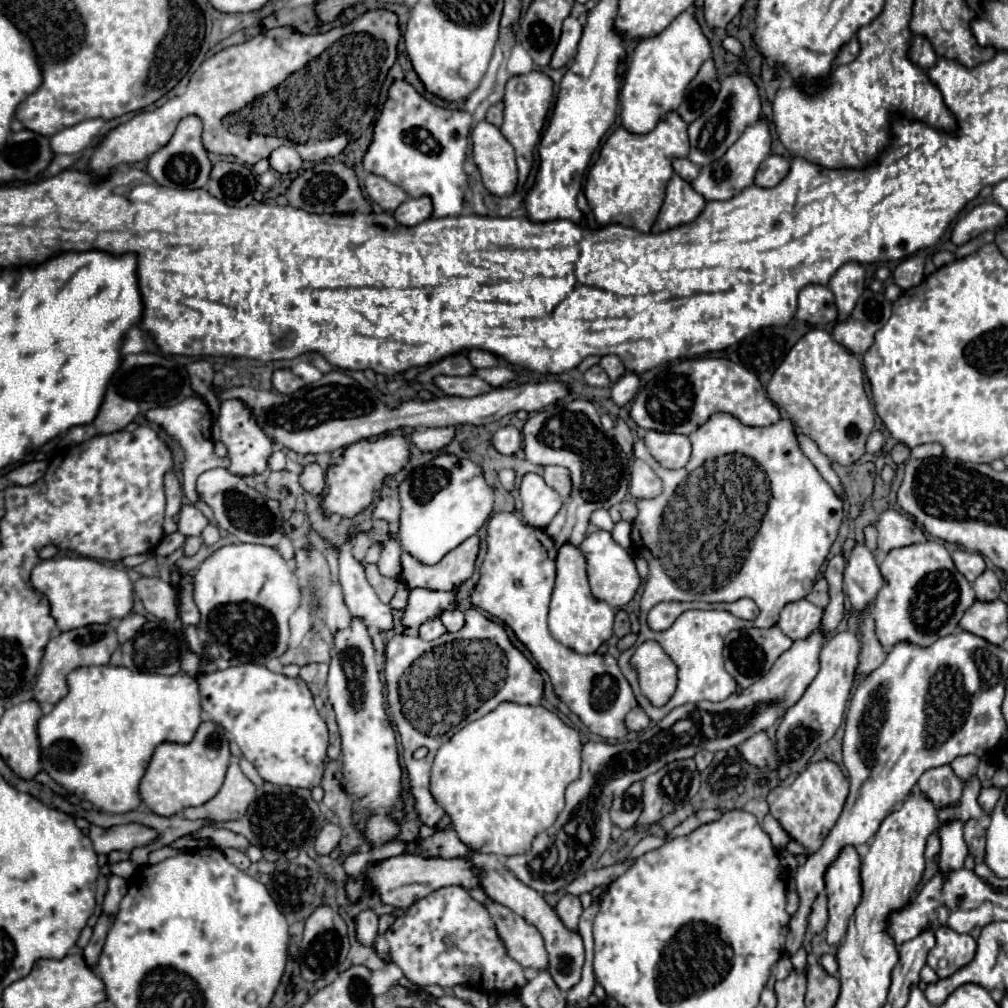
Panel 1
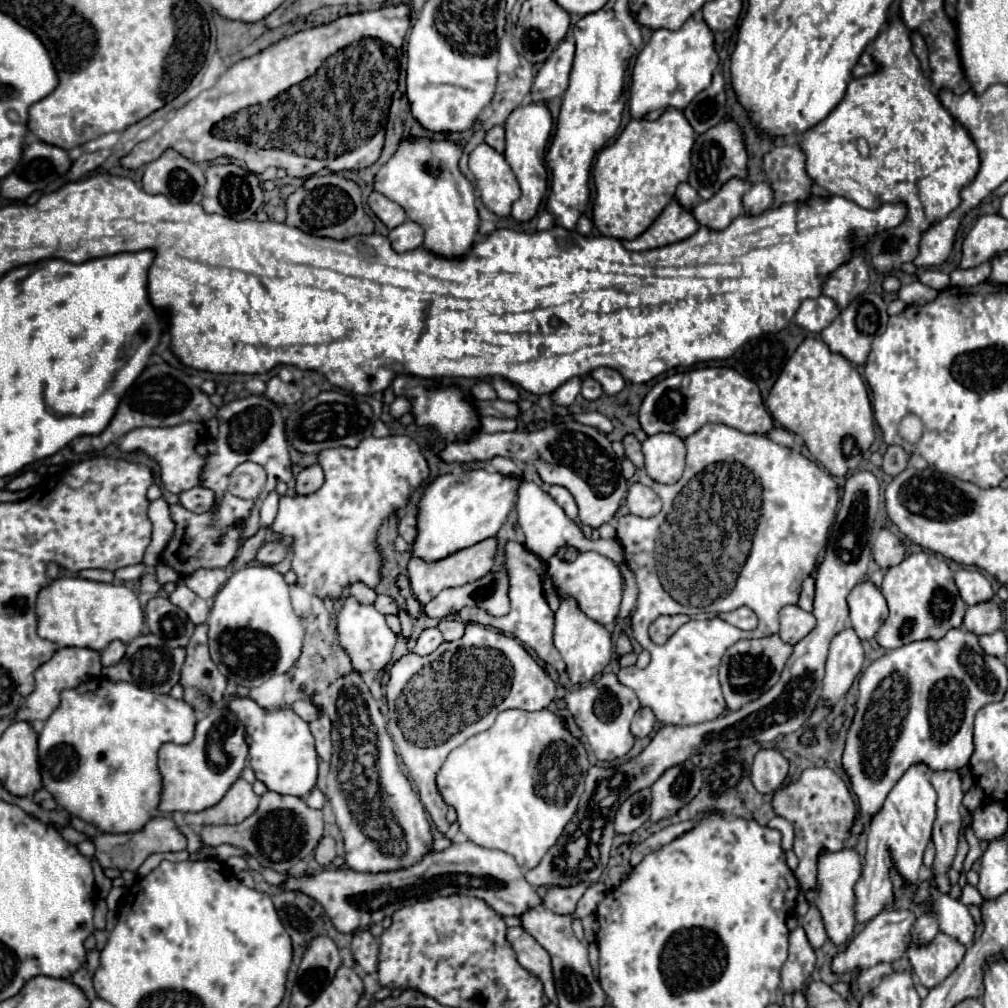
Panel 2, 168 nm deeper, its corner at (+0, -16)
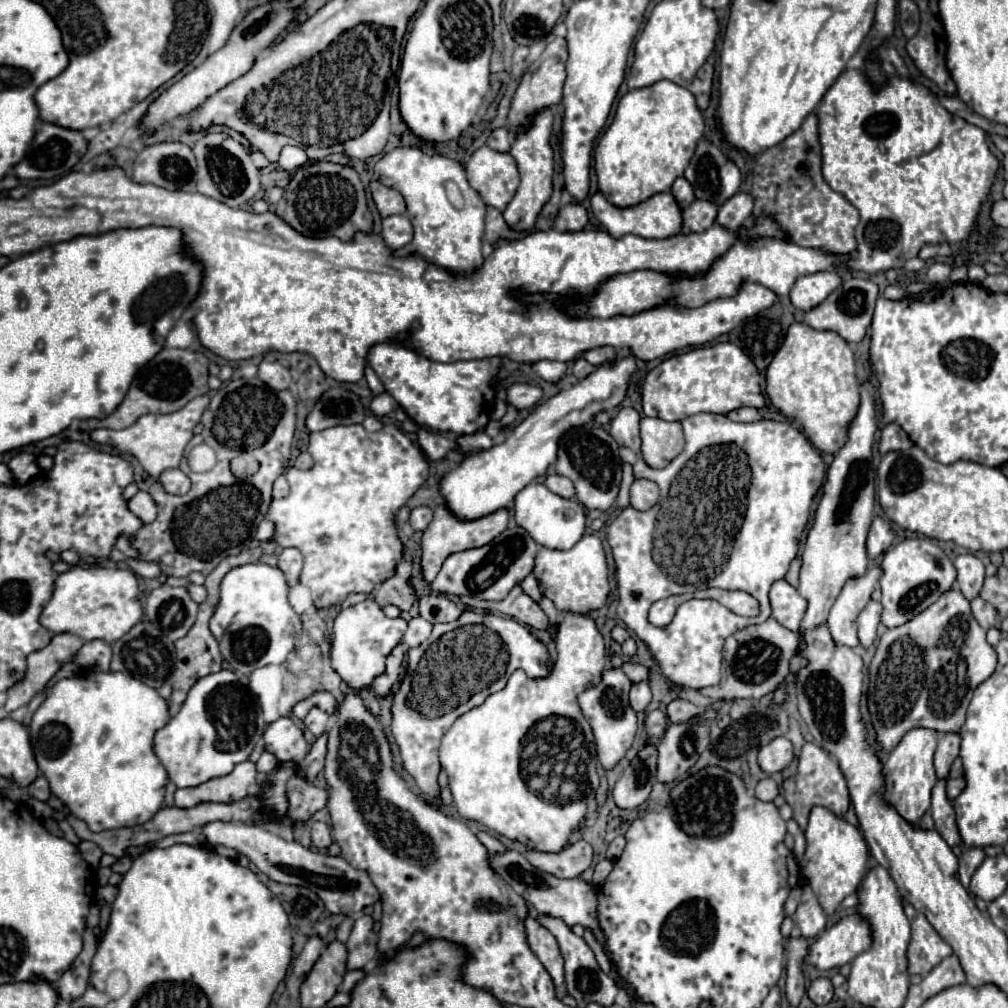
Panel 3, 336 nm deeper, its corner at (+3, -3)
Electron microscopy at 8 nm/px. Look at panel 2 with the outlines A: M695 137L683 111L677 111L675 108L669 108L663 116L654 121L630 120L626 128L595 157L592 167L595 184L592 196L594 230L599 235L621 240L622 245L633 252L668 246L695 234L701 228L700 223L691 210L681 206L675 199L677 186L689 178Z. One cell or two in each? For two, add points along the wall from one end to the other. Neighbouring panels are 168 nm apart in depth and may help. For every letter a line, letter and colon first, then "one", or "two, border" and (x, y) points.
A: two, border (674, 199), (661, 210), (654, 221), (640, 235), (630, 240), (621, 240)

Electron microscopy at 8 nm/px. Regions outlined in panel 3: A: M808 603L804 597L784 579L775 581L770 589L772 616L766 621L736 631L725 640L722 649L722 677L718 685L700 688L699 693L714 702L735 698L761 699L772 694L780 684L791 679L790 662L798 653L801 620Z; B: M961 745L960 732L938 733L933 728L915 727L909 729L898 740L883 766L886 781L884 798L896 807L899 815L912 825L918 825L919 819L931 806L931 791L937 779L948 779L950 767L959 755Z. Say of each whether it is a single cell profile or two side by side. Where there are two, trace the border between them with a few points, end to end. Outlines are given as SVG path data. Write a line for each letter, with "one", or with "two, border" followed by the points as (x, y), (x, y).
A: two, border (771, 616), (783, 626), (797, 632)
B: two, border (940, 734), (933, 755), (933, 766), (938, 778)

